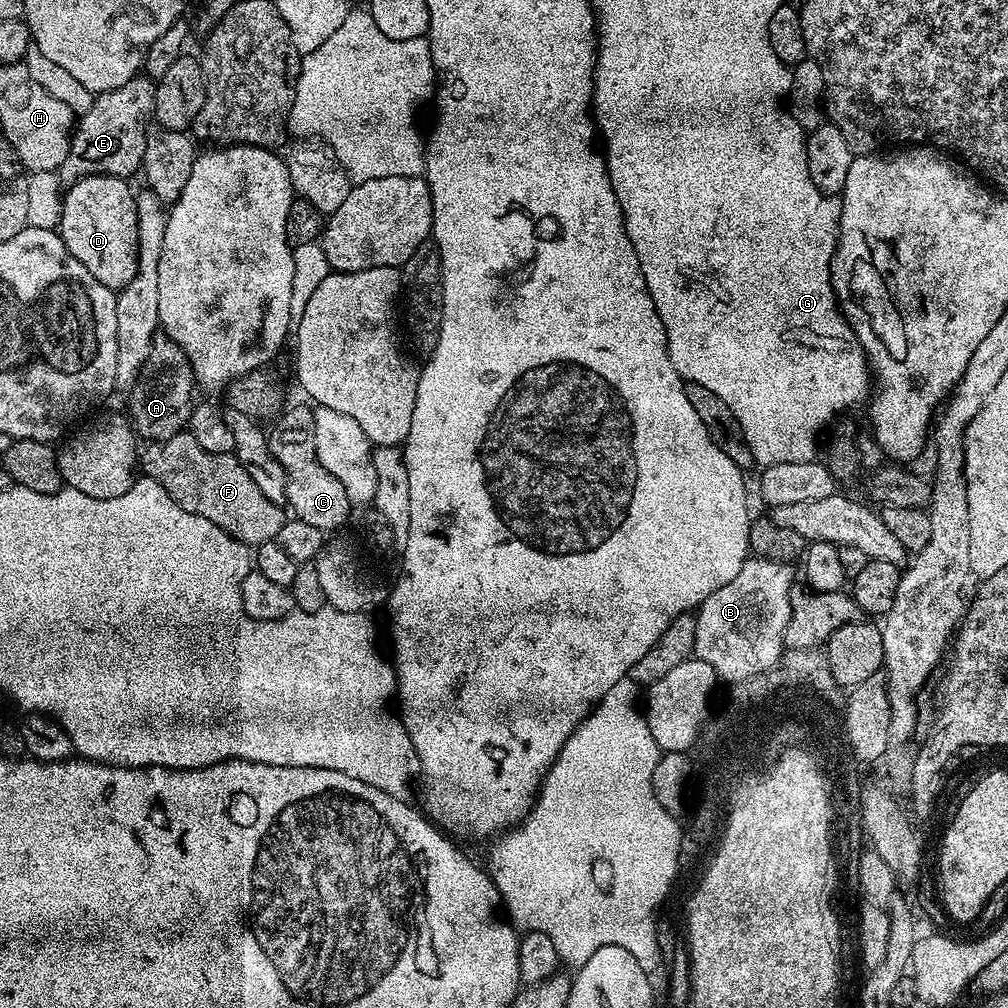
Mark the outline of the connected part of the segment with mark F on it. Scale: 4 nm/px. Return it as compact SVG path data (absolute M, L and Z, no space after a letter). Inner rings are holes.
M188 430L165 440L153 440L145 448L148 449L142 452L143 475L158 482L178 506L210 518L210 522L229 532L235 540L249 546L275 540L278 530L282 530L285 509L262 494L231 451L202 450Z

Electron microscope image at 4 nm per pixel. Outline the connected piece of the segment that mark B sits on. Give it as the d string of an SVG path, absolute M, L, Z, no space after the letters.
M759 558L745 560L742 570L734 574L734 581L722 590L714 590L710 598L701 602L696 617L696 650L695 659L709 664L721 681L727 677L749 676L753 672L761 675L768 674L768 665L779 660L786 651L784 631L790 622L792 613L792 585L793 565L782 562L770 562Z

